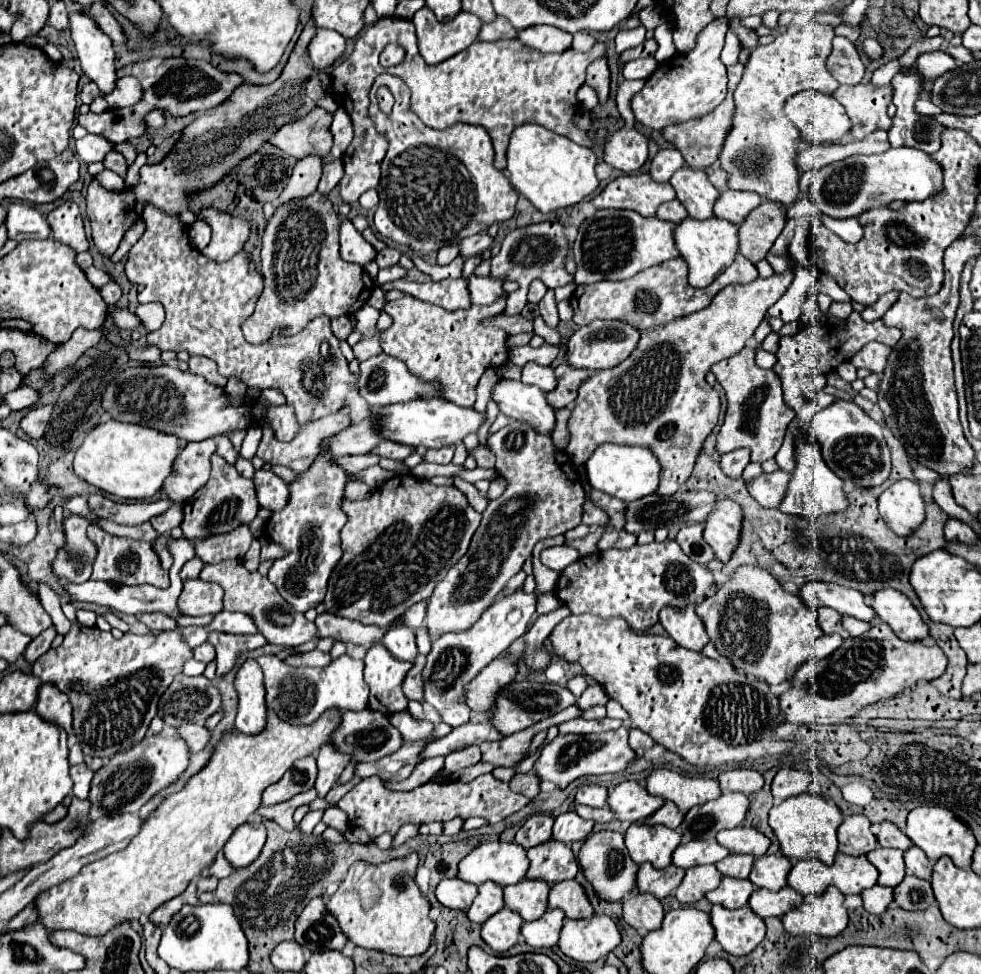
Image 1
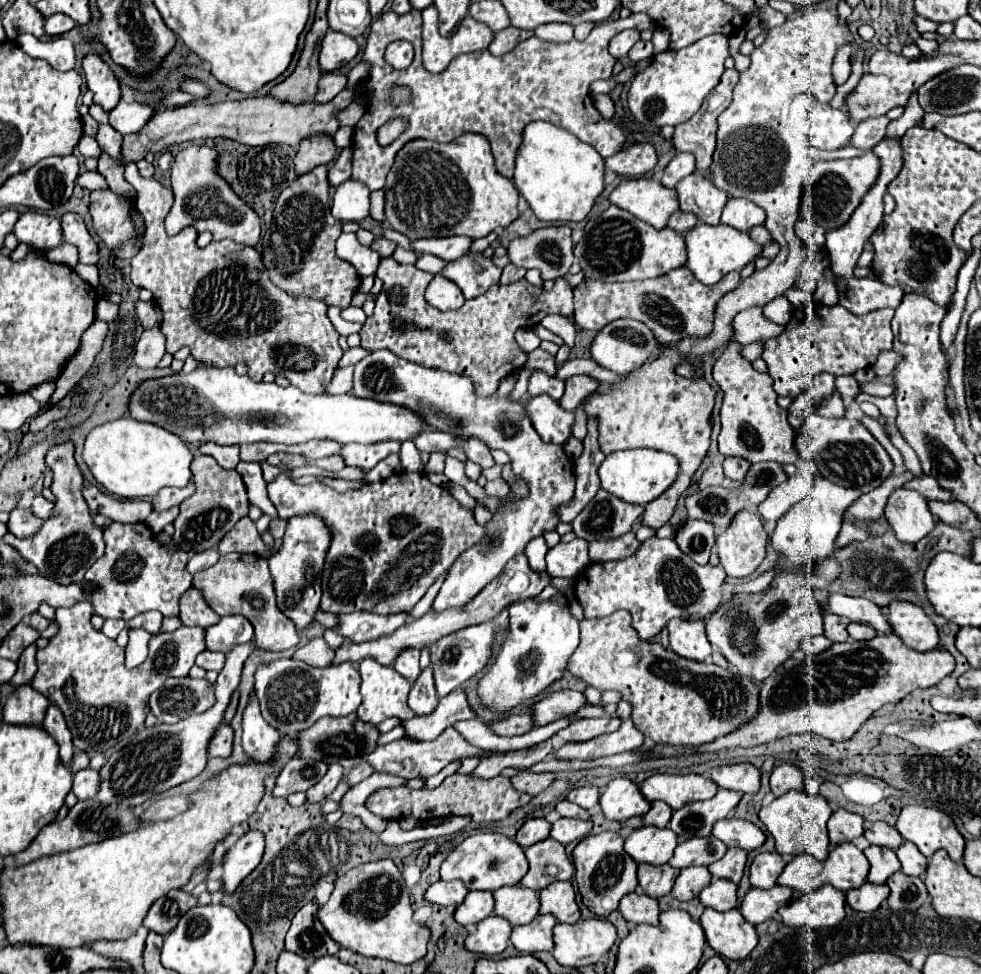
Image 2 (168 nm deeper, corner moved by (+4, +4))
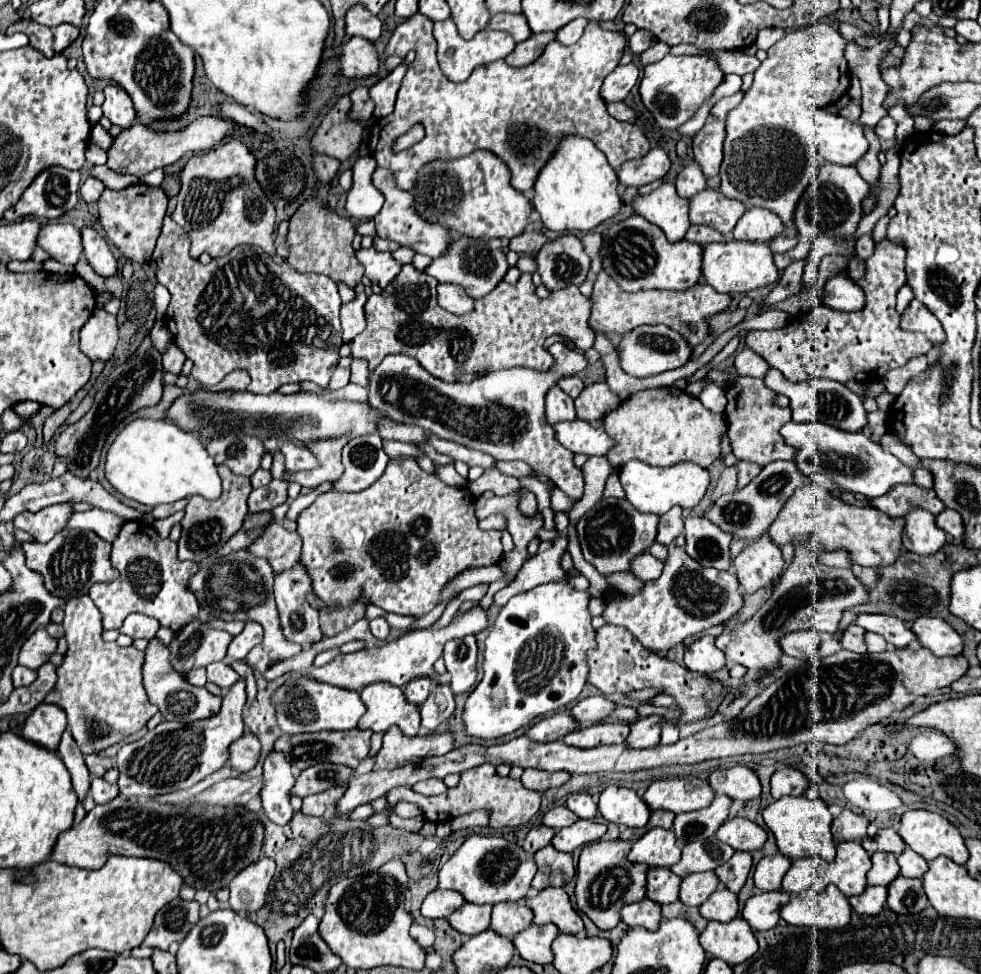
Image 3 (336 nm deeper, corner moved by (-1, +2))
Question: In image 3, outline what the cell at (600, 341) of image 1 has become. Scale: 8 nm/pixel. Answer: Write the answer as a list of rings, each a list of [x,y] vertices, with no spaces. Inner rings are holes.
[[[639,326],[639,328],[621,336],[621,342],[617,346],[617,354],[619,354],[621,368],[629,376],[645,378],[645,376],[661,374],[665,370],[673,370],[673,368],[683,366],[691,356],[691,348],[677,332],[673,332],[667,326]]]

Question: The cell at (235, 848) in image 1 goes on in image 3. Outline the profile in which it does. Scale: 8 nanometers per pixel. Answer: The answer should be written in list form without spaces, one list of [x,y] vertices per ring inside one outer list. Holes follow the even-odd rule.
[[[261,856],[255,864],[243,868],[229,884],[231,898],[229,904],[235,912],[259,910],[265,904],[265,894],[275,872],[275,862]]]

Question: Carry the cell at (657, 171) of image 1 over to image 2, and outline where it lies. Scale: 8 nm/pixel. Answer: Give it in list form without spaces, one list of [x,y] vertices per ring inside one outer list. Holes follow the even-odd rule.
[[[678,152],[672,162],[666,166],[664,170],[664,176],[662,176],[662,184],[666,184],[668,188],[676,188],[676,184],[690,176],[692,172],[696,170],[696,158],[694,154],[688,154],[688,152]]]

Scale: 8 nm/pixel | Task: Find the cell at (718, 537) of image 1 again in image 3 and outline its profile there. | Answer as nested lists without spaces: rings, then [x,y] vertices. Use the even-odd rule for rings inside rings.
[[[765,532],[733,558],[733,566],[743,592],[755,592],[761,586],[771,586],[771,582],[779,578],[783,572],[783,556],[779,546]]]

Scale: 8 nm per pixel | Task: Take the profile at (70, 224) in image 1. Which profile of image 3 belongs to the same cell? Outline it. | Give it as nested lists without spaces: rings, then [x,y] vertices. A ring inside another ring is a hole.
[[[89,226],[81,228],[81,240],[83,240],[83,256],[97,274],[101,276],[117,274],[117,260],[113,258],[107,242],[93,228]]]

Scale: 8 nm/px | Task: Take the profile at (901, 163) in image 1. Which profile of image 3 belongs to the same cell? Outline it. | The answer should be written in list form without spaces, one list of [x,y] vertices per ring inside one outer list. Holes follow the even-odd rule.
[[[821,164],[817,178],[809,184],[809,188],[805,190],[805,194],[797,204],[795,226],[807,238],[853,234],[861,220],[863,214],[861,204],[867,194],[869,194],[869,184],[861,178],[855,166]]]

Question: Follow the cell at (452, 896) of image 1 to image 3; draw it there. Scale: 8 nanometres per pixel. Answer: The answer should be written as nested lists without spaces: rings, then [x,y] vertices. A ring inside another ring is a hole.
[[[433,890],[425,900],[423,900],[423,906],[421,906],[421,914],[425,918],[449,918],[451,912],[455,912],[457,908],[463,906],[463,896],[455,890]]]

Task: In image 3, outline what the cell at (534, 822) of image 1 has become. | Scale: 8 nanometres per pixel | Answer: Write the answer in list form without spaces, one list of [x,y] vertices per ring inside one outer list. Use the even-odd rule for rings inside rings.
[[[537,826],[537,828],[531,828],[525,842],[523,842],[523,848],[529,852],[529,854],[535,854],[537,850],[541,850],[543,846],[547,846],[551,842],[551,838],[555,836],[555,830],[553,828],[547,828],[547,826]]]

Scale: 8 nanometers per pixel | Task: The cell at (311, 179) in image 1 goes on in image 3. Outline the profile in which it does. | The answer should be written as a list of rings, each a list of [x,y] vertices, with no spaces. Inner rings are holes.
[[[341,96],[331,108],[329,112],[325,114],[325,118],[321,120],[321,126],[315,130],[313,138],[311,138],[311,150],[313,154],[315,152],[323,152],[325,156],[335,156],[337,160],[347,160],[361,144],[361,132],[363,132],[363,126],[359,122],[353,122],[347,118],[347,110],[351,108],[351,102],[349,102],[349,96]]]

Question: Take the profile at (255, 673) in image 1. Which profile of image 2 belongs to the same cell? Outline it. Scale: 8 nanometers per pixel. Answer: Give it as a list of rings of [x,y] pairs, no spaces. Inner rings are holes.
[[[252,694],[252,700],[248,704],[248,708],[244,710],[244,720],[242,720],[242,744],[244,744],[244,752],[260,764],[270,764],[274,760],[278,742],[280,742],[280,734],[278,730],[274,730],[260,714],[258,708],[258,700]]]

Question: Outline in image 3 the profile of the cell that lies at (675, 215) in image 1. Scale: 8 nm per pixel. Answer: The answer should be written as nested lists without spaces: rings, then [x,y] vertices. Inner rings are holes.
[[[693,224],[689,230],[687,230],[687,234],[685,234],[685,240],[689,240],[689,242],[697,242],[697,244],[709,244],[709,242],[725,242],[727,240],[727,236],[723,236],[723,234],[719,234],[717,230],[713,230],[713,228],[707,228],[707,226],[699,226],[699,224]]]

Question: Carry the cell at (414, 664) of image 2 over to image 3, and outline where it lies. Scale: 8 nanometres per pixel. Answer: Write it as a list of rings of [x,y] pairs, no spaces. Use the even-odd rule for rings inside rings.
[[[419,676],[419,680],[411,680],[411,684],[407,684],[407,688],[403,688],[407,700],[415,702],[415,704],[423,704],[425,698],[431,692],[431,680],[427,680],[427,676]]]

